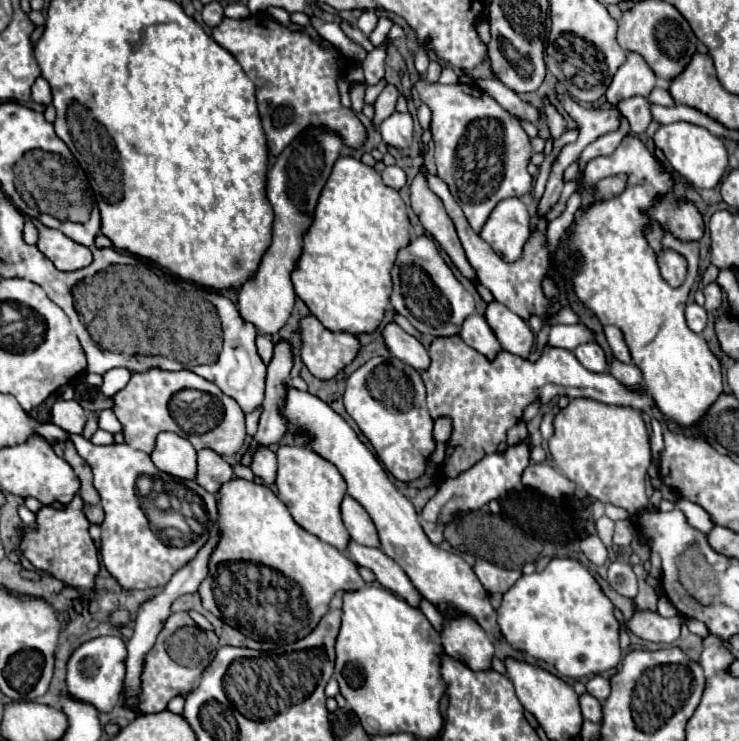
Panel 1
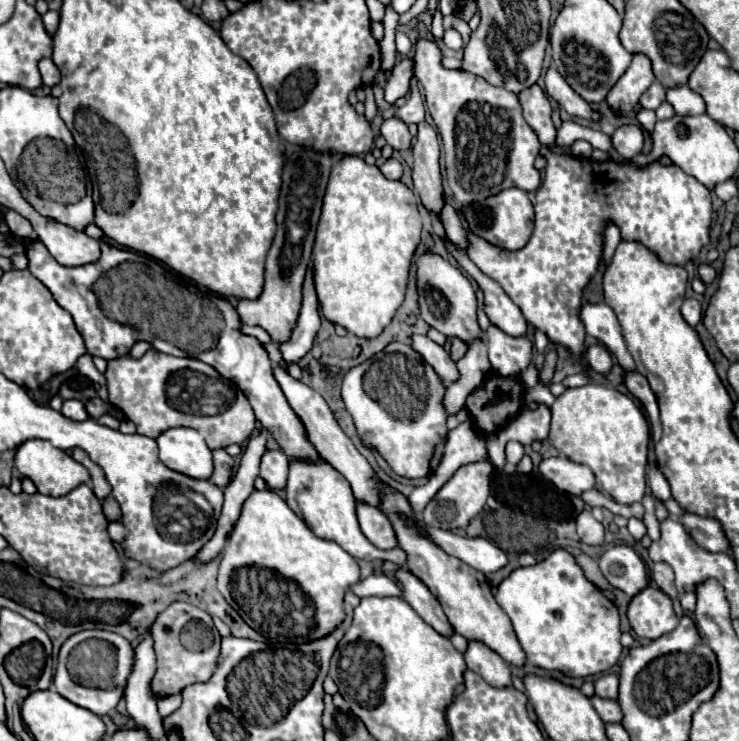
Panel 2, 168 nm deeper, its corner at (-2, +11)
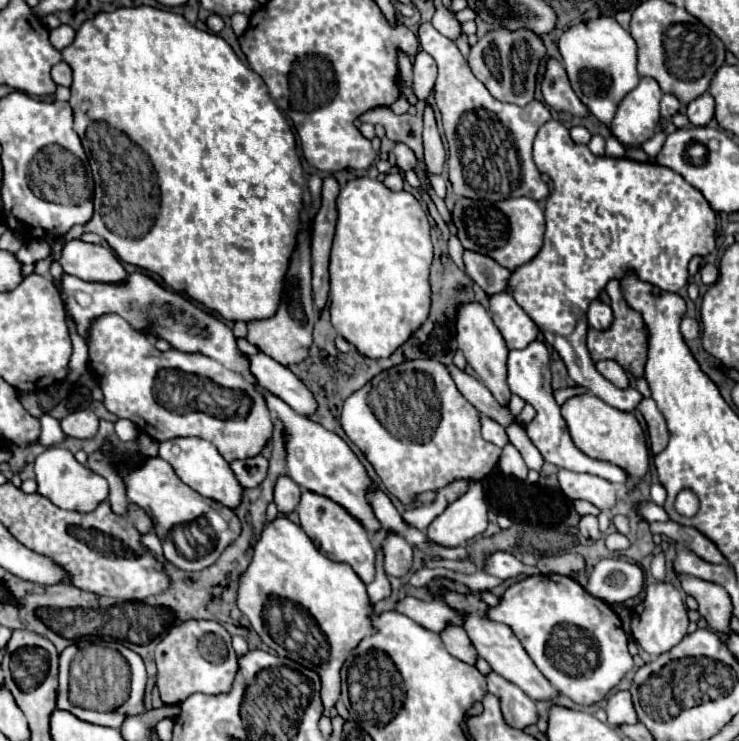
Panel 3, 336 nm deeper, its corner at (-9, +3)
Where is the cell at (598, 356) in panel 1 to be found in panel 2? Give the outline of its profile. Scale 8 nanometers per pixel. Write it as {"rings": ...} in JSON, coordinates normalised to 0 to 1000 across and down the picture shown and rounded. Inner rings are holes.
{"rings":[[[801,464],[801,467],[796,467],[796,472],[793,472],[793,486],[796,486],[796,491],[806,499],[806,502],[812,502],[812,505],[823,505],[825,499],[828,499],[828,478],[817,470],[817,467],[812,467],[812,464]]]}

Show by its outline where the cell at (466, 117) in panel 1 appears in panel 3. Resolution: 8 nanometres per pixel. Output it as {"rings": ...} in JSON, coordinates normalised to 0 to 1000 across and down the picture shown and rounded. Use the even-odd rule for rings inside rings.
{"rings":[[[570,32],[564,49],[570,65],[586,76],[594,92],[586,124],[608,194],[608,243],[613,259],[637,270],[664,273],[694,265],[713,265],[719,270],[740,267],[743,254],[721,219],[721,189],[727,175],[746,159],[743,146],[729,135],[700,143],[667,132],[640,103],[613,54],[591,43],[583,32]]]}

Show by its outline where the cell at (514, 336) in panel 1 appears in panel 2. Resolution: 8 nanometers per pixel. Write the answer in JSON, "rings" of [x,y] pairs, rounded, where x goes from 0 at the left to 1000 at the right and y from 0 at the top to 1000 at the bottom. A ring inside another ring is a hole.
{"rings":[[[601,324],[601,332],[620,351],[620,356],[647,381],[647,386],[655,391],[655,421],[658,421],[660,432],[668,440],[674,440],[679,448],[685,448],[687,453],[709,453],[714,435],[706,426],[704,416],[679,391],[679,386],[671,378],[652,370],[652,364],[633,348],[633,343],[628,337],[614,335],[604,324]]]}

